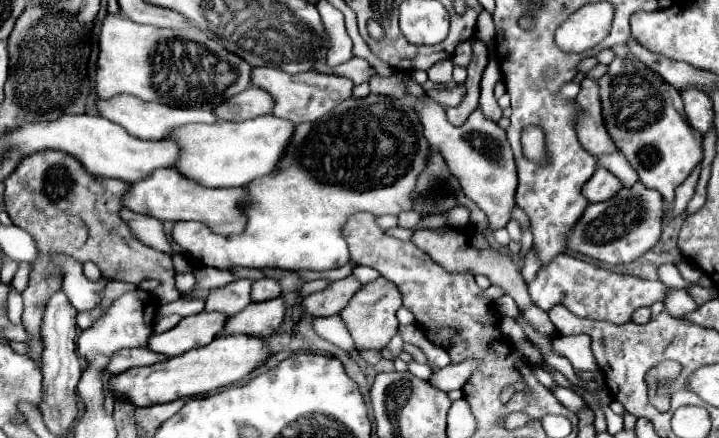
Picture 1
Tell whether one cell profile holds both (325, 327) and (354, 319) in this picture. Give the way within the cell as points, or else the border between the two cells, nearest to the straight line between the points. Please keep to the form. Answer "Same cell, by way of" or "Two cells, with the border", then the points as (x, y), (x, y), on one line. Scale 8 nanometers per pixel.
Two cells, with the border (339, 315), (355, 342), (355, 352)

